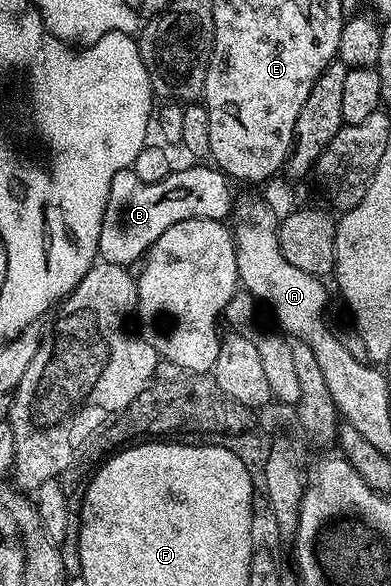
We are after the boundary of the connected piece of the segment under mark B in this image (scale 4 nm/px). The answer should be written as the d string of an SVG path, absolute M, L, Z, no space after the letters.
M206 166L187 167L184 171L175 169L169 177L165 177L165 181L153 181L152 183L141 181L141 177L137 177L133 169L117 173L113 177L113 185L109 185L105 217L101 221L99 259L105 263L130 268L131 263L138 264L146 256L148 249L155 244L157 237L161 237L161 233L165 233L165 229L169 229L169 225L177 225L177 221L189 221L190 219L226 220L232 214L233 204L236 202L235 195L231 192L232 180L214 166Z

